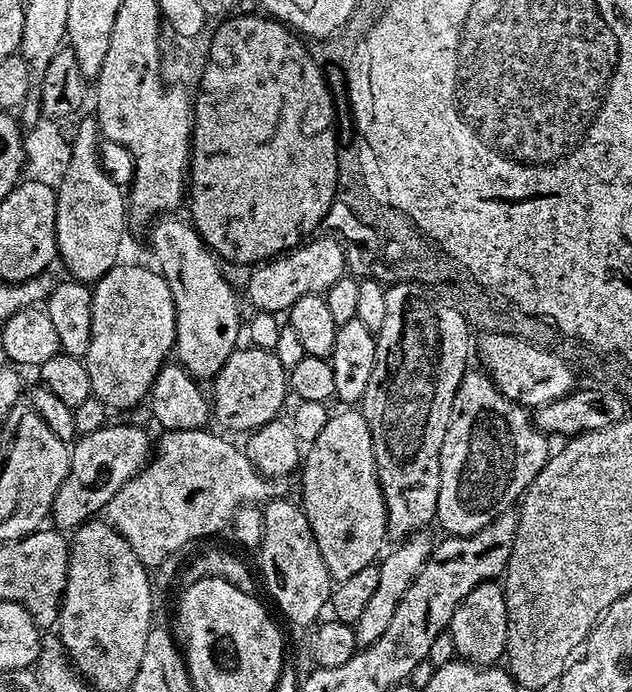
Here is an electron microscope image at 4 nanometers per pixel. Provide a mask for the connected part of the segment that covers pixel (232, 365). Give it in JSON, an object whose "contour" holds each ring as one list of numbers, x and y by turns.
{"contour":[[245,346,241,352,233,351,223,364,224,369,215,373,216,385,210,393,215,423,220,423,232,432,251,434,284,412,284,399,290,396,290,376,286,368,280,365,276,354,263,348]]}

